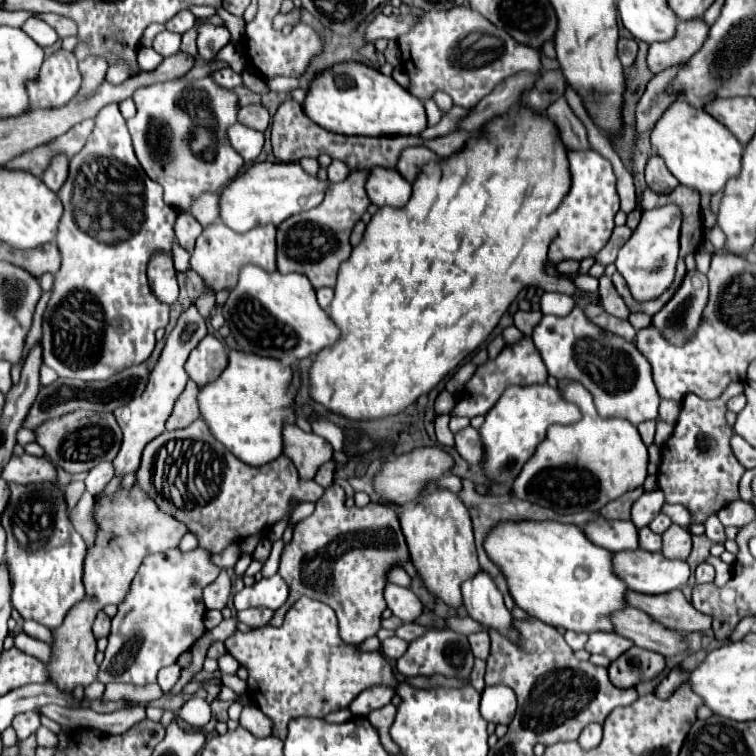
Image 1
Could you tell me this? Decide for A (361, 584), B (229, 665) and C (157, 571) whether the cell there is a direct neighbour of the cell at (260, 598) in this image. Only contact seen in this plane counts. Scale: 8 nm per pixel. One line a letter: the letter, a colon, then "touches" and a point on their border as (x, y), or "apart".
A: touches (288, 589)
B: apart
C: apart

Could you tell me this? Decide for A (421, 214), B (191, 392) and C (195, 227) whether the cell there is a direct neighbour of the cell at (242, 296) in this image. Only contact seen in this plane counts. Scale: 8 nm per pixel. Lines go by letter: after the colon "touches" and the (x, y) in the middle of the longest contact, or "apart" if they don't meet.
A: touches (336, 328)
B: apart
C: apart

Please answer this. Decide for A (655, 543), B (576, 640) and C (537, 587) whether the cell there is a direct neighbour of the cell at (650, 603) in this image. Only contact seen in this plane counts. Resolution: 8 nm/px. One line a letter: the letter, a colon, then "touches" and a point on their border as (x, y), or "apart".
A: apart
B: apart
C: touches (626, 598)

